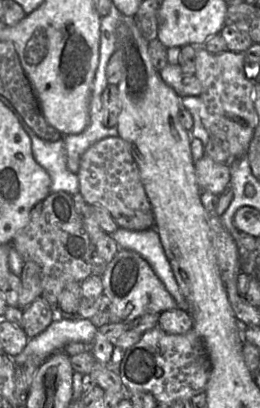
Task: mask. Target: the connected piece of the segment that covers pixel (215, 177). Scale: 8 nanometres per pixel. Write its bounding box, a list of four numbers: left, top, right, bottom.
[194,155,230,196]

